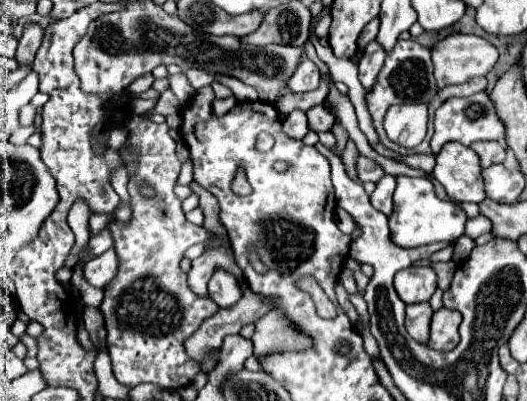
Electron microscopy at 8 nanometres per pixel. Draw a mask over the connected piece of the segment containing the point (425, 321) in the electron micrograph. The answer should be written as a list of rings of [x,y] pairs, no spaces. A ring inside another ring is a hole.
[[[427,302],[423,304],[409,304],[405,314],[405,328],[413,340],[427,344],[429,342],[429,324],[431,324],[433,310]]]

